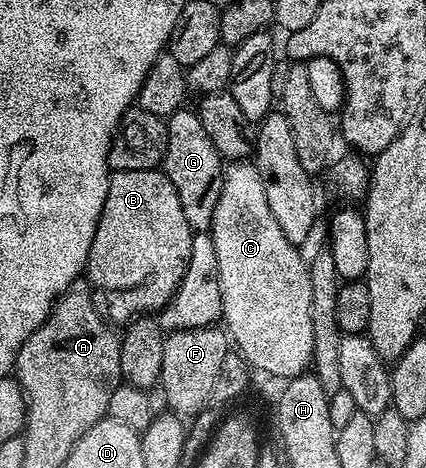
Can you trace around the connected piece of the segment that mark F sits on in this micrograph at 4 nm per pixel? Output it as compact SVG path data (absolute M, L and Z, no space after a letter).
M221 325L201 326L195 330L175 330L166 334L164 368L161 385L167 407L183 420L204 411L210 405L212 388L224 365L225 356L231 353L232 342Z

